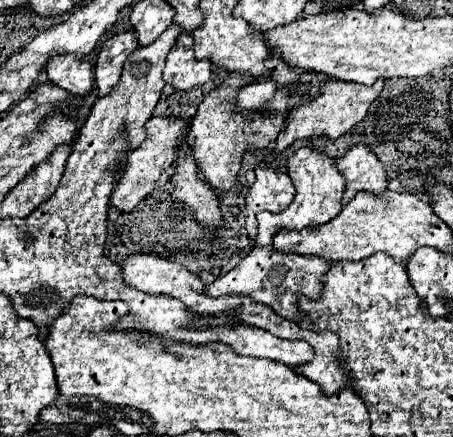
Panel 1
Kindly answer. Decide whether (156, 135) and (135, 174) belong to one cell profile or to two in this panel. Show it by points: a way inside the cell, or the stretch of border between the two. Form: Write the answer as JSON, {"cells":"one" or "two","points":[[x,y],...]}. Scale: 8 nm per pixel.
{"cells":"one","points":[[146,154],[135,158]]}

